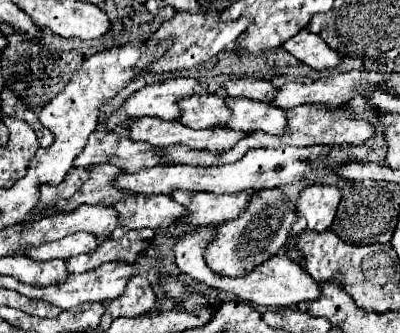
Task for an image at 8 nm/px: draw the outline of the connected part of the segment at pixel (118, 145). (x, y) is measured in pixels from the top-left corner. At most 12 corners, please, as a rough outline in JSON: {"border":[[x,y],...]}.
{"border":[[95,130],[73,166],[103,162],[125,172],[167,164],[119,130]]}

